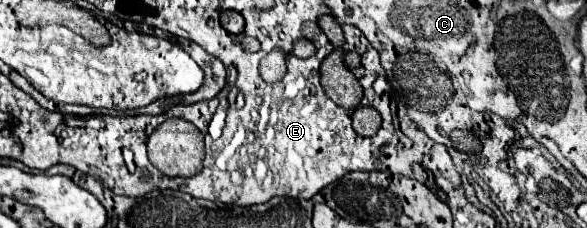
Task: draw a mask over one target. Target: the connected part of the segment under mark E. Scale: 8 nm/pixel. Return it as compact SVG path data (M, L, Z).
M306 86L300 94L296 94L296 98L280 102L280 105L276 102L271 105L270 101L268 110L259 109L263 99L255 92L243 92L243 94L245 105L242 109L228 109L222 136L212 142L212 138L204 133L206 154L203 169L200 174L186 178L183 183L183 192L196 199L224 202L227 206L239 207L264 204L274 196L310 200L322 188L336 182L344 174L358 170L358 134L352 128L354 110L336 106L324 94L322 87Z

